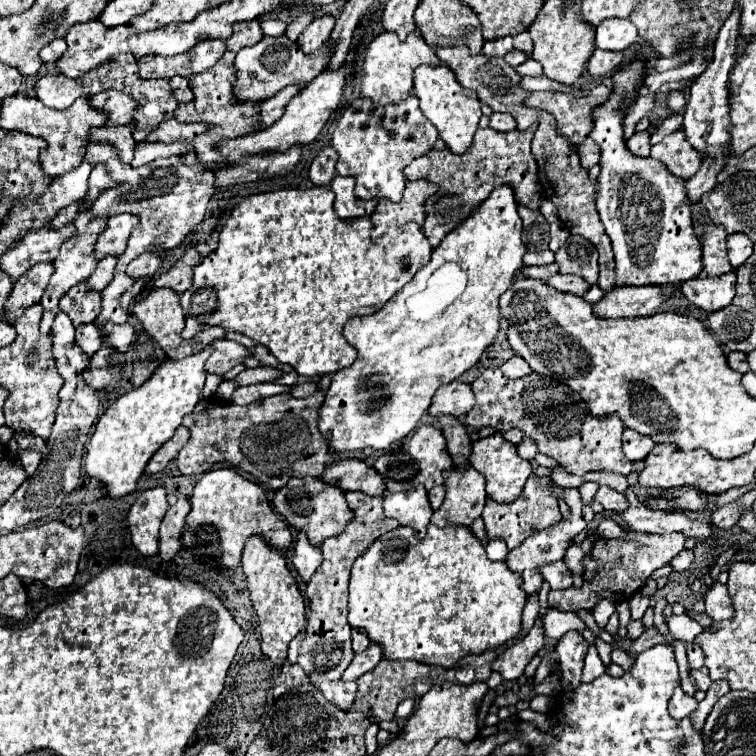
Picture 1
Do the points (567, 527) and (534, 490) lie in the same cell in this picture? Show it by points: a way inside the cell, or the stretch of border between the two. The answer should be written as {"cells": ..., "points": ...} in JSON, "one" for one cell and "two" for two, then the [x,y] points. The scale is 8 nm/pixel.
{"cells":"two","points":[[526,540],[530,536],[537,535],[538,532],[543,532],[552,528],[553,525],[557,525],[563,517]]}

